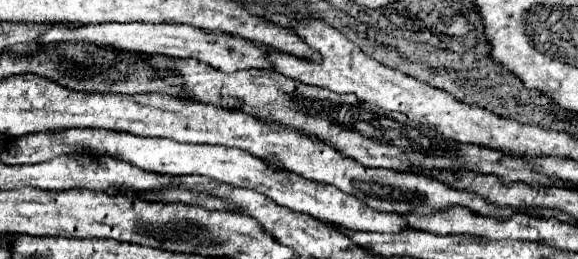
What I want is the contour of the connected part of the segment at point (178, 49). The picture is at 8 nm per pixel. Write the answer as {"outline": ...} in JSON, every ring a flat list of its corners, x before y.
{"outline":[[51,24,39,36,39,44,95,44,95,46,109,46,115,50,133,50,145,54,165,54,165,56,179,56,179,58,197,58,217,70,235,72,243,68,271,68,265,58,265,46,255,44,237,36,221,34,221,32,205,32,185,24,85,24,85,26,71,26,71,24]]}

